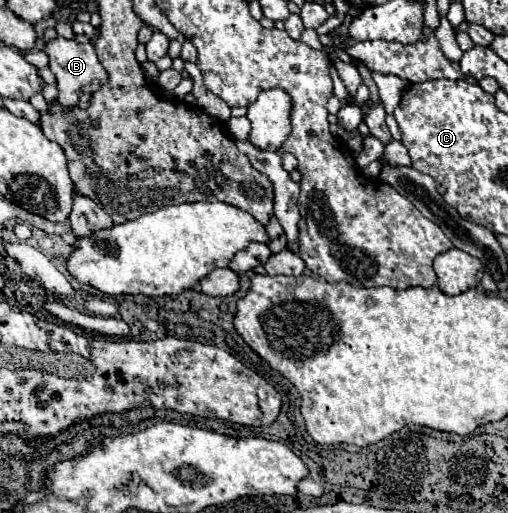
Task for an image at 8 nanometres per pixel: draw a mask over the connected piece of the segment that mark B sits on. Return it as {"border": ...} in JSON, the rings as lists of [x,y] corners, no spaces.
{"border":[[[55,37],[45,43],[43,51],[49,57],[49,69],[57,77],[57,89],[59,89],[59,103],[63,107],[73,107],[77,105],[81,93],[95,93],[105,81],[107,81],[107,71],[103,71],[103,65],[97,59],[93,43],[79,43],[77,39],[65,39],[65,37]]]}

